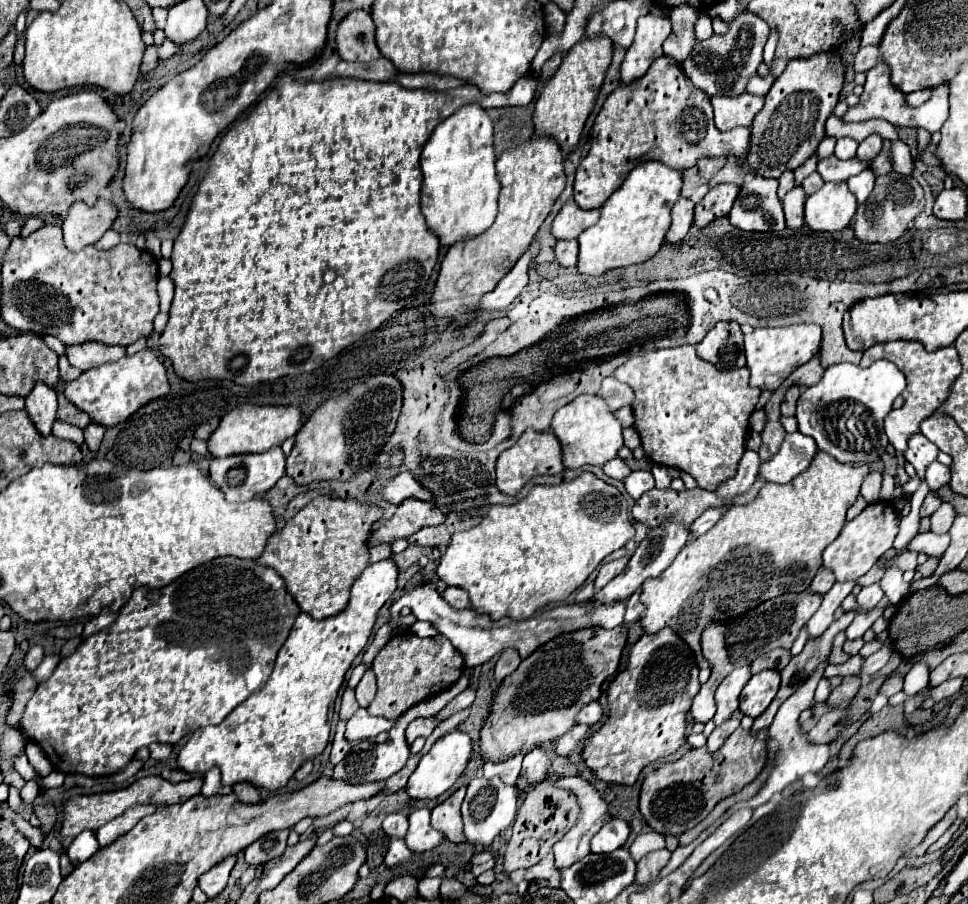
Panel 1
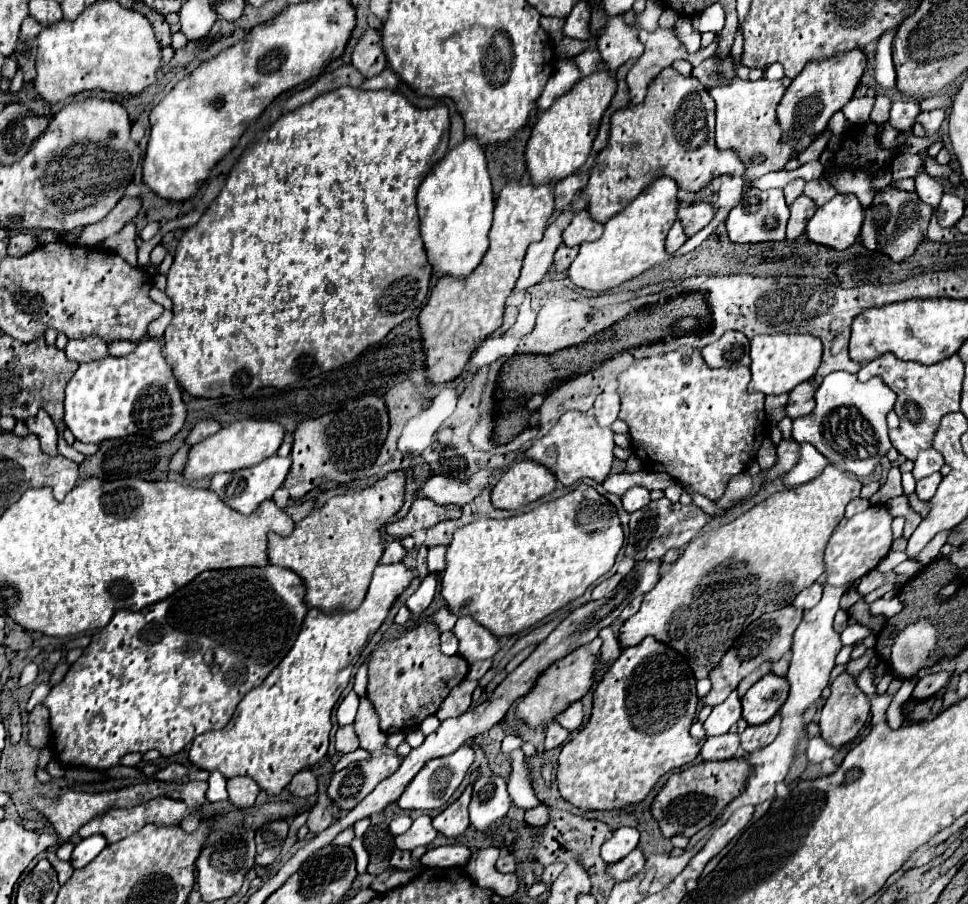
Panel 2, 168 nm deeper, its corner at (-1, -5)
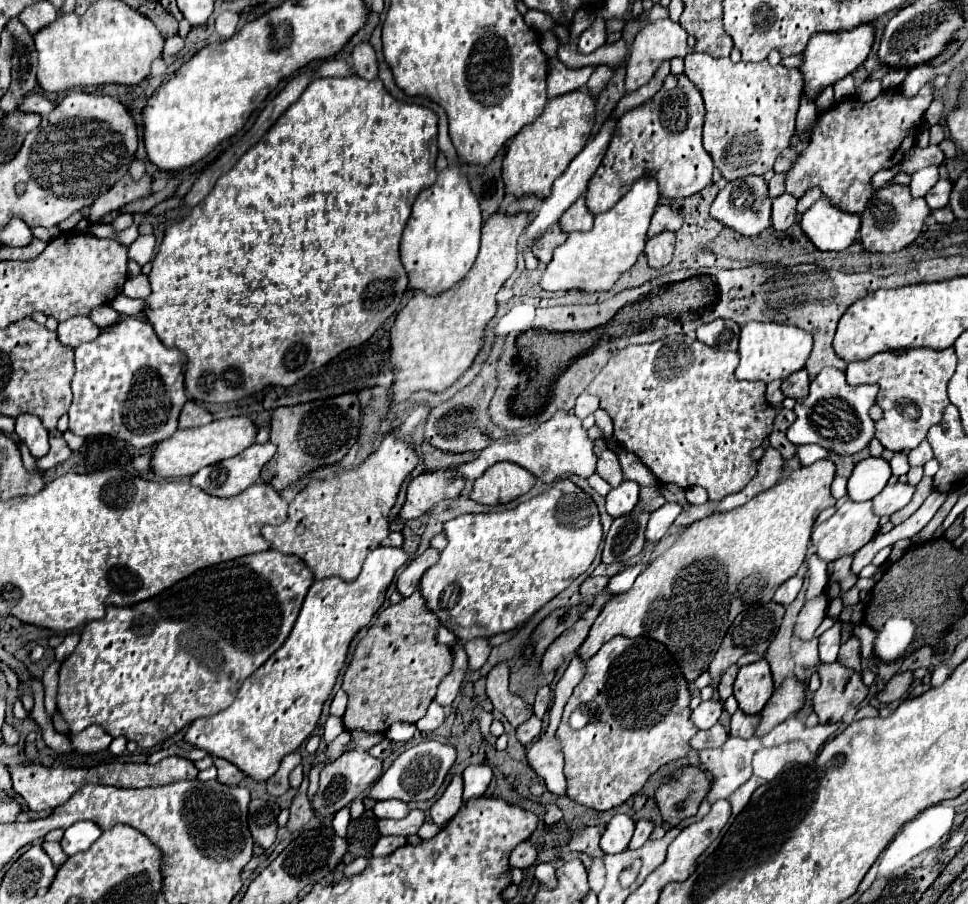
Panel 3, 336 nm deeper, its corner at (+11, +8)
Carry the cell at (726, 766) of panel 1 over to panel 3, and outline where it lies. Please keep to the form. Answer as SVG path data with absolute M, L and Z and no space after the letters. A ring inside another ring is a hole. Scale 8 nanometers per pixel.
M685 766L657 790L657 806L667 824L679 826L681 820L697 814L701 800L707 796L711 780L695 766Z

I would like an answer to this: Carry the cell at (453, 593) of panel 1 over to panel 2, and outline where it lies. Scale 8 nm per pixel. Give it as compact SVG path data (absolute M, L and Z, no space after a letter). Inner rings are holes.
M459 615L453 633L459 639L459 655L463 655L469 664L491 659L499 649L497 637L493 637L491 631L475 623L471 615Z

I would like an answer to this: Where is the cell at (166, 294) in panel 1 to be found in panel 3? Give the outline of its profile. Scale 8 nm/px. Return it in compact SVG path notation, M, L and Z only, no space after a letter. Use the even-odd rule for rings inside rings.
M139 274L139 276L133 276L125 282L123 286L123 294L127 298L141 298L145 300L149 294L151 294L151 288L149 288L149 280L145 274Z

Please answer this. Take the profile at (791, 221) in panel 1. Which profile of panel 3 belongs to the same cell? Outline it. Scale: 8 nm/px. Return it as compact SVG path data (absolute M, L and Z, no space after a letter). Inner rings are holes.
M781 194L773 200L773 228L779 232L785 232L797 218L795 212L797 206L797 198L791 198L791 194Z

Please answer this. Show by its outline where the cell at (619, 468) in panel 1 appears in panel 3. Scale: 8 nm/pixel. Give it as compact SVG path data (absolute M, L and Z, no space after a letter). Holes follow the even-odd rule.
M595 472L587 482L589 482L589 486L591 486L597 494L601 494L601 496L607 496L609 490L611 490L611 486L609 486L609 484L607 484L607 482L597 474L597 472Z

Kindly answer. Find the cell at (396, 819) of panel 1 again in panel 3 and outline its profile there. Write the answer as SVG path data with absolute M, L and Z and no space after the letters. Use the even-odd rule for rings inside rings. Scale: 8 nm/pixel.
M383 800L383 802L377 802L375 808L373 808L375 816L377 818L405 818L409 814L409 806L401 800Z

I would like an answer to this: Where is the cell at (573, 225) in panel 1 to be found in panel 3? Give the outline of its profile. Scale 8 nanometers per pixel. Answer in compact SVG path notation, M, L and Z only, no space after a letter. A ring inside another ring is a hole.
M581 196L571 208L565 210L565 214L559 218L561 230L571 234L571 232L585 232L593 228L593 214L585 206L585 198Z

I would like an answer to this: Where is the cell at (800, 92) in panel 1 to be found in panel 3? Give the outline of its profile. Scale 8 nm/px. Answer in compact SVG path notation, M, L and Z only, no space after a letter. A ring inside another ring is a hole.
M867 22L863 26L855 26L855 30L815 34L815 38L811 38L811 42L807 44L807 50L803 52L805 62L801 66L801 72L805 76L805 92L811 98L817 98L817 94L825 86L831 86L837 80L851 74L857 66L861 66L867 60L871 46L873 46L873 40L875 40L875 26L867 24Z

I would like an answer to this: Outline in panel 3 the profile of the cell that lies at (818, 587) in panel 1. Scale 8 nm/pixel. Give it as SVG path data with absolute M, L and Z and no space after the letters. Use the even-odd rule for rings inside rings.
M799 574L793 576L793 578L789 578L787 582L783 582L783 584L777 588L773 600L779 602L779 604L783 604L783 606L789 606L789 604L797 598L797 594L799 594L799 590L801 590L801 584L803 584L803 578L801 578Z

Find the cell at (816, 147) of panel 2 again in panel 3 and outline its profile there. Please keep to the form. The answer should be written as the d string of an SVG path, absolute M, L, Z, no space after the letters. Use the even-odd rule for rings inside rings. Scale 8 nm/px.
M785 150L779 158L777 158L777 162L775 162L775 166L773 166L773 170L775 170L775 174L781 174L781 172L787 172L789 168L791 168L791 164L793 164L793 160L795 160L795 152L793 150Z

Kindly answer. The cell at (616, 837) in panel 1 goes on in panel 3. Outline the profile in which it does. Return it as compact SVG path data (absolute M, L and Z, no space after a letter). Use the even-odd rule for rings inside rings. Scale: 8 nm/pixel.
M627 814L613 816L601 836L603 852L605 854L619 854L619 852L627 850L633 830L635 830L635 822L631 822L631 818Z

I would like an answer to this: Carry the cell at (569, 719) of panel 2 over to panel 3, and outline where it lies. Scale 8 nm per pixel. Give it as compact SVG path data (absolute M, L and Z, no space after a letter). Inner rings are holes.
M549 686L539 688L537 698L535 698L535 704L533 704L533 710L535 710L535 716L537 716L537 718L543 718L543 714L549 710L551 698L553 698L553 694L551 694L551 688L549 688Z

